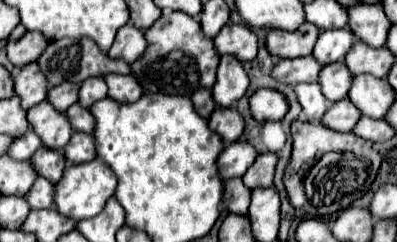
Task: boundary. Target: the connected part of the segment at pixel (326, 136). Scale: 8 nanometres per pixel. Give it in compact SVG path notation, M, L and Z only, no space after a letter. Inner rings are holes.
M295 120L291 124L291 138L293 138L293 152L283 174L283 184L291 206L307 212L309 216L327 216L351 206L357 198L361 198L369 190L381 166L381 156L377 154L373 144L351 132L343 134L327 130L323 124L309 124ZM327 152L337 152L341 156L347 154L349 160L321 158Z

